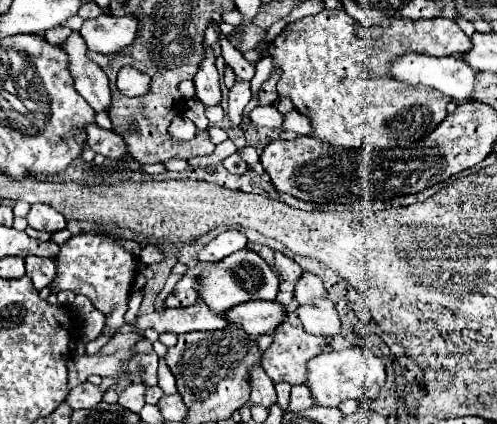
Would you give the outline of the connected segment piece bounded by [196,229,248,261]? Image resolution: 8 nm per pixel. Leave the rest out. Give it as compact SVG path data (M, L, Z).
M228 229L220 233L216 239L212 239L208 245L204 245L196 257L198 261L220 261L234 251L246 249L246 245L248 245L248 239L244 233L236 229Z

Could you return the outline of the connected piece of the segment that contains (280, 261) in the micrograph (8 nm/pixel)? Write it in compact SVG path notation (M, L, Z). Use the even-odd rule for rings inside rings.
M280 251L274 253L274 269L276 269L276 273L278 273L282 279L286 279L286 281L296 281L296 279L300 279L300 275L302 275L300 265L298 265L294 259L290 259L290 257L286 257L284 253L280 253Z

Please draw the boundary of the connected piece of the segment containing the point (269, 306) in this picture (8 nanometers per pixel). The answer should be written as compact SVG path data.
M252 301L240 303L222 315L248 335L264 335L272 333L286 319L286 309L278 301Z

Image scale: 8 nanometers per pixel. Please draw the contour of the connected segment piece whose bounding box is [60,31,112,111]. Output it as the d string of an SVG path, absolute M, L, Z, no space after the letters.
M72 31L62 43L60 47L66 51L68 55L68 69L72 73L74 79L74 87L76 91L88 101L88 105L96 111L108 111L110 107L110 87L108 87L108 77L104 75L104 71L92 63L86 57L86 43L80 37L78 31Z

